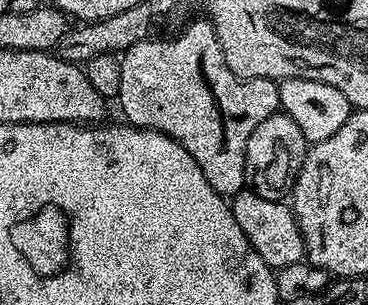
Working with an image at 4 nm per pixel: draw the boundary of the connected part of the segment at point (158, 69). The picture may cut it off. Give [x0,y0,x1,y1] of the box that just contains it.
[118,20,280,199]

